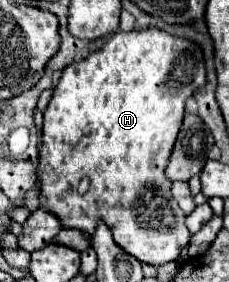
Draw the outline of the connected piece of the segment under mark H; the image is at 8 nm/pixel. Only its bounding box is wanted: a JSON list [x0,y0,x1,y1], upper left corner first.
[39,27,207,265]

